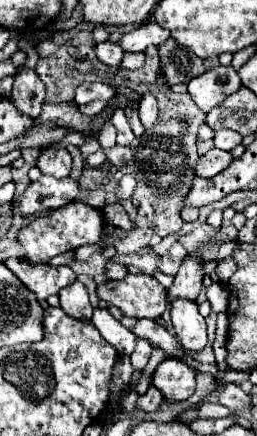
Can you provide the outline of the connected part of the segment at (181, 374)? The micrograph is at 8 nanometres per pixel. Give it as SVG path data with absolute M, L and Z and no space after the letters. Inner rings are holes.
M168 357L156 367L152 375L152 385L160 389L162 399L166 403L178 403L178 401L186 401L194 393L196 389L194 377L196 373L192 367L188 367L178 359Z

